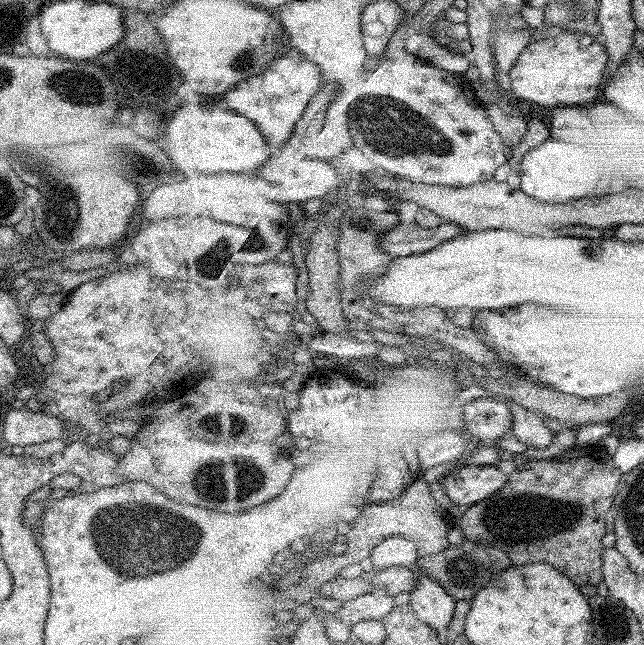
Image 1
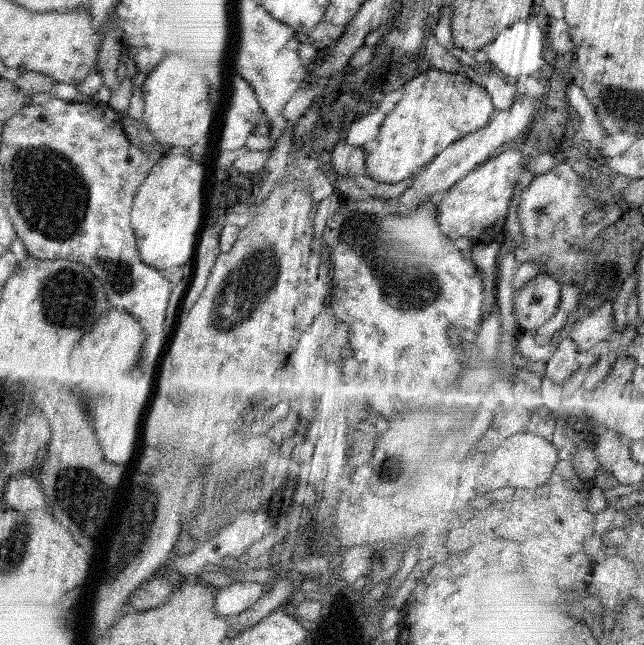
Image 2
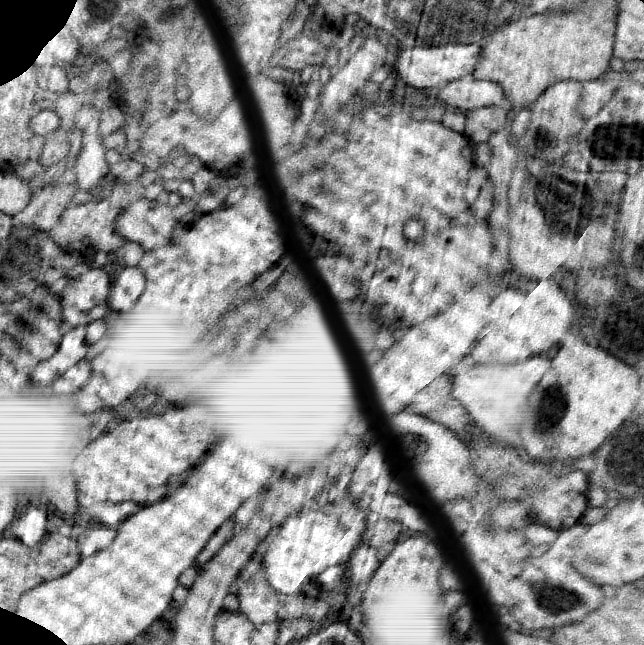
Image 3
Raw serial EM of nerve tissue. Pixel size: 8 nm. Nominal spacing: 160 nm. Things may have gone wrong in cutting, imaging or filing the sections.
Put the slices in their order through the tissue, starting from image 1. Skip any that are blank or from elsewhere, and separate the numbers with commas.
1, 3, 2

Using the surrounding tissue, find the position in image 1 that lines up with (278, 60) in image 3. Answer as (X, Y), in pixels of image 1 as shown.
(126, 466)

